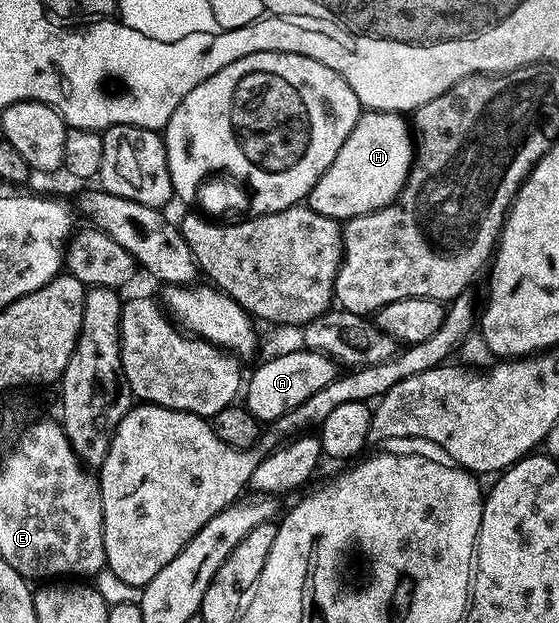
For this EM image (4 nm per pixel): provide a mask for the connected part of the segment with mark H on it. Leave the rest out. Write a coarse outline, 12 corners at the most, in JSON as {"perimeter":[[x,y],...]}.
{"perimeter":[[359,114],[309,207],[345,221],[393,203],[414,163],[405,114]]}

